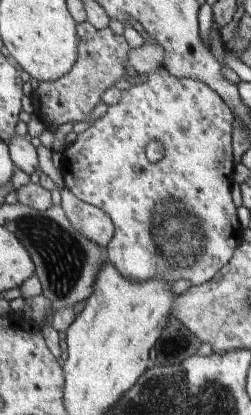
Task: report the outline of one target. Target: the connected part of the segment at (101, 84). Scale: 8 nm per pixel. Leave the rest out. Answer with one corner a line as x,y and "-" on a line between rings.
89,20
78,26
79,55
75,65
58,80
40,83
32,93
33,107
49,128
65,123
93,122
91,113
101,103
103,93
117,85
117,81
127,73
127,61
131,45
123,34
113,33
109,27
96,28

